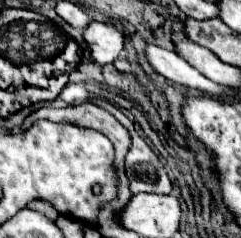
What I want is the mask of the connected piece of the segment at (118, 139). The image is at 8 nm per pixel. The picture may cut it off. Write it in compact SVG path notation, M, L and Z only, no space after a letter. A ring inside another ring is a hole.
M83 103L83 105L75 105L75 107L67 107L67 109L41 107L41 109L37 109L37 113L31 113L25 119L23 129L33 125L37 119L49 119L49 121L55 121L55 123L73 123L73 125L79 125L79 127L101 131L103 135L107 135L111 139L111 143L115 147L115 173L117 173L117 179L121 181L121 175L125 177L123 159L129 151L131 139L129 139L127 129L103 107L99 107L95 103Z

